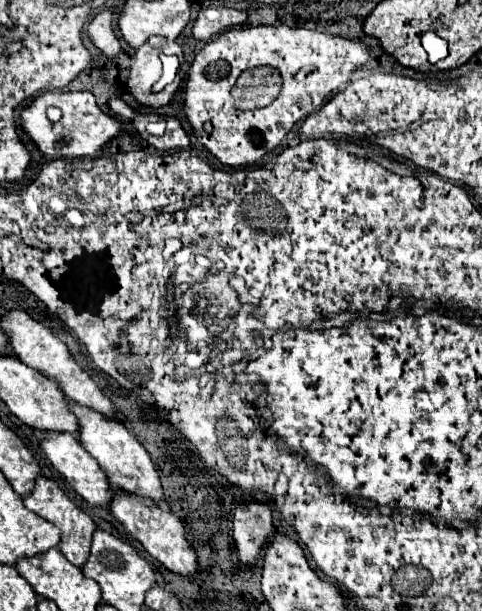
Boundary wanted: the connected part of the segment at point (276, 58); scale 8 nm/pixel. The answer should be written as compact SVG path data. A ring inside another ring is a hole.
M286 25L230 29L206 43L192 61L184 89L184 113L196 139L222 165L253 164L278 147L298 121L318 111L326 97L336 93L336 89L342 87L366 61L370 61L370 53L360 41L332 37L320 31L290 29ZM260 65L278 69L282 89L268 107L238 109L236 99L232 97L232 87L242 71Z

